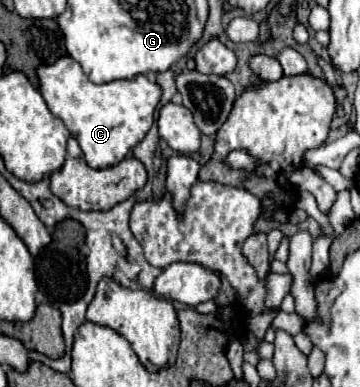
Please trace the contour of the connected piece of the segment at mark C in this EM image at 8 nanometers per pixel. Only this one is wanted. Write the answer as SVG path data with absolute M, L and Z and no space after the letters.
M69 55L59 57L51 65L39 65L37 75L39 91L49 111L65 123L71 135L79 141L85 161L95 169L119 163L125 155L129 155L129 149L135 147L153 125L153 113L159 103L161 89L145 75L97 85L87 79L81 65Z

